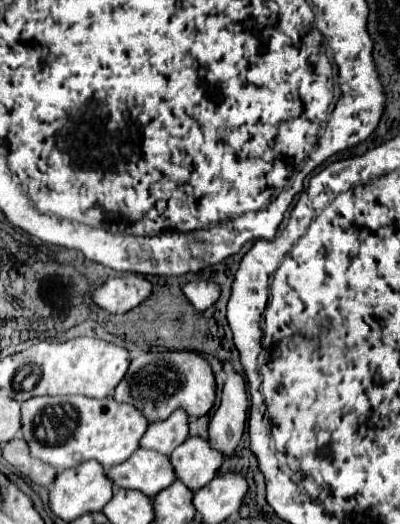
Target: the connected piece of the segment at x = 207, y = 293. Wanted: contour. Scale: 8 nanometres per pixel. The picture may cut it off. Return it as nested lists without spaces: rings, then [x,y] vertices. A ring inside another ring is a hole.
[[[196,280],[196,282],[184,284],[182,292],[198,312],[204,312],[218,300],[220,286],[212,280]]]

